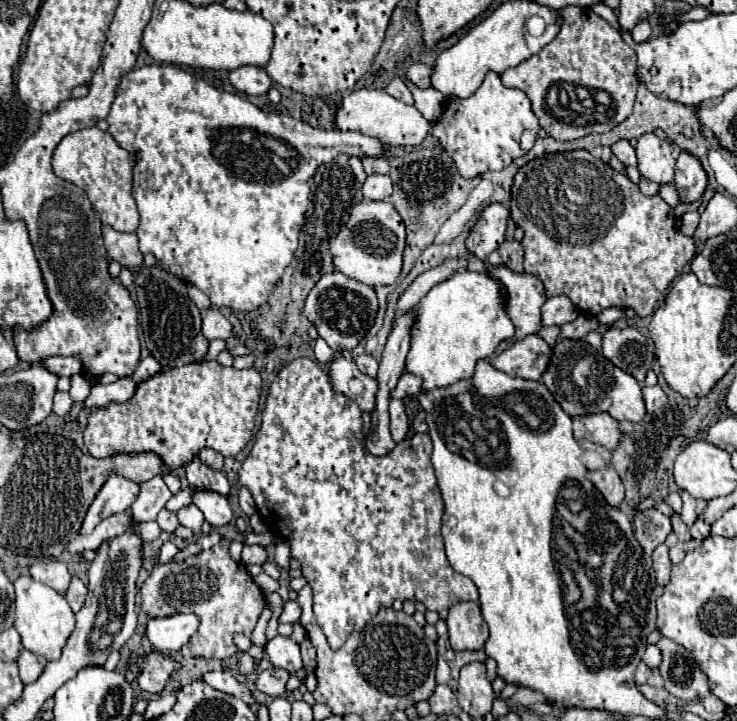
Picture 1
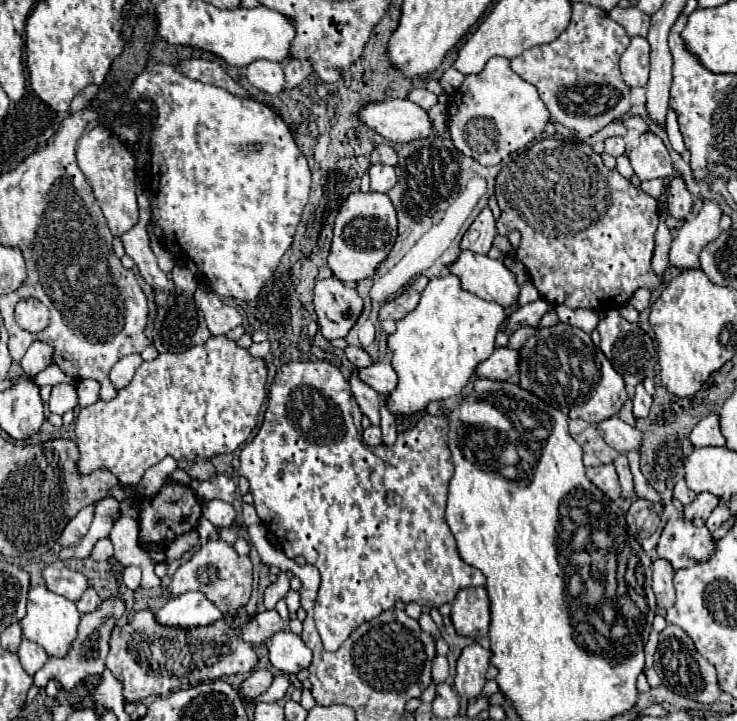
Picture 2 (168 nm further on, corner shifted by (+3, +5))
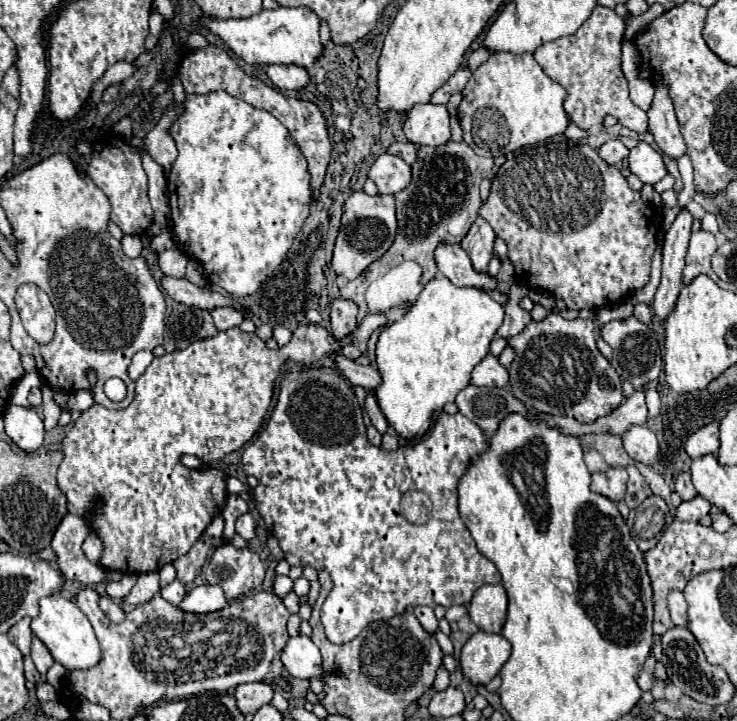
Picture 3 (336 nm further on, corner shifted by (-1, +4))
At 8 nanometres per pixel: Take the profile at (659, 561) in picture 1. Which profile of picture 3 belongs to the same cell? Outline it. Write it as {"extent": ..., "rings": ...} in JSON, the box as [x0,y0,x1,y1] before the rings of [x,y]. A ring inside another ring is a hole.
{"extent":[668,591,688,627],"rings":[[[670,591],[670,595],[668,595],[668,609],[670,609],[674,625],[678,625],[678,627],[686,627],[688,625],[688,613],[686,613],[688,605],[684,601],[682,591]]]}

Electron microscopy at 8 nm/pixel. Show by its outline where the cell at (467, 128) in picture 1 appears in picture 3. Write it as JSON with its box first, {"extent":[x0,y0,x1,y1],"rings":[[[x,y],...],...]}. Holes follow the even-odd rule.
{"extent":[458,51,570,157],"rings":[[[496,51],[472,73],[472,79],[462,91],[458,119],[464,141],[482,157],[500,157],[548,137],[562,135],[570,125],[570,117],[564,111],[566,97],[568,91],[542,71],[532,53],[514,55]]]}

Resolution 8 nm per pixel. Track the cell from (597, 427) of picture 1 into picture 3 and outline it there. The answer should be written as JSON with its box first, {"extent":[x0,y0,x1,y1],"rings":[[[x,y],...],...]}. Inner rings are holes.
{"extent":[622,425,660,465],"rings":[[[636,425],[632,429],[628,429],[622,435],[622,443],[624,449],[628,451],[628,455],[644,465],[652,465],[660,453],[660,445],[656,435],[646,427],[646,425]]]}

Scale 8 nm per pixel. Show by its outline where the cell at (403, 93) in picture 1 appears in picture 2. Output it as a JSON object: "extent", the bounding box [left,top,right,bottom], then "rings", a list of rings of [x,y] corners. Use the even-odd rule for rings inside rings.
{"extent":[406,88,438,110],"rings":[[[414,88],[414,90],[410,90],[408,92],[408,96],[406,96],[410,102],[414,102],[414,104],[418,104],[420,108],[424,108],[424,110],[430,110],[436,102],[438,102],[438,96],[436,94],[432,94],[432,92],[428,92],[426,88]]]}

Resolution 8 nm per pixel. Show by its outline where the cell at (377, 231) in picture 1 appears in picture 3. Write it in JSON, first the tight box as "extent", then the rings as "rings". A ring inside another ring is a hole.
{"extent":[332,191,396,279],"rings":[[[364,191],[352,193],[344,203],[342,225],[336,237],[332,269],[336,275],[346,279],[356,279],[370,263],[380,259],[396,237],[396,213],[394,213],[394,197],[392,195],[366,195]]]}

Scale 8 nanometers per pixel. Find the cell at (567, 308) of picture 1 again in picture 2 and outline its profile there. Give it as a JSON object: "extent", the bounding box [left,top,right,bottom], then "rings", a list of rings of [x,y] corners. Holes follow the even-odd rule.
{"extent":[502,298,556,334],"rings":[[[544,298],[536,300],[536,302],[530,302],[530,304],[524,304],[520,306],[504,324],[502,324],[502,330],[506,330],[508,334],[516,332],[520,326],[538,326],[542,316],[546,312],[552,312],[556,310],[556,306]]]}

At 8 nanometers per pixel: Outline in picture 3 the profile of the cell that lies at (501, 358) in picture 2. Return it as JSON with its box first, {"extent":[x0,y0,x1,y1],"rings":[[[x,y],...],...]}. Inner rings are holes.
{"extent":[472,355,508,387],"rings":[[[486,355],[472,371],[472,385],[476,387],[506,387],[508,371],[498,363],[494,355]]]}

